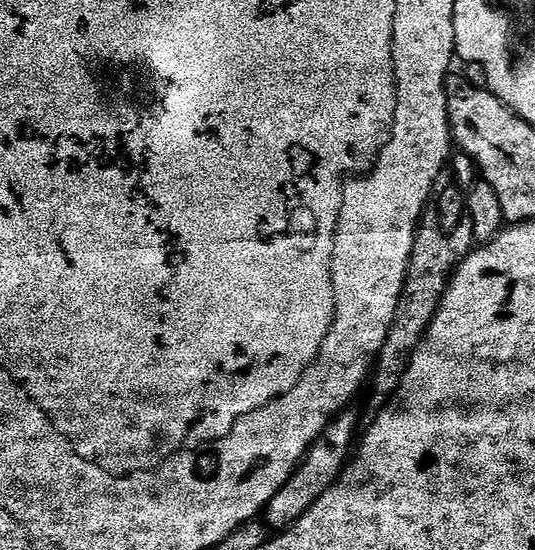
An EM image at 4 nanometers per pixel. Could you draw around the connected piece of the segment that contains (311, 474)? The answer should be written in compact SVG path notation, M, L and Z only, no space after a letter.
M345 410L328 423L326 430L322 430L320 437L305 452L294 475L288 479L286 486L282 486L282 490L278 490L278 494L274 494L274 498L270 498L268 507L262 513L273 533L279 534L285 528L292 528L298 522L298 518L302 518L302 514L306 514L306 510L310 510L310 506L314 506L314 502L318 502L318 498L322 498L322 494L326 494L326 490L334 486L334 482L350 463L354 441L357 439L356 427L359 424L360 420L352 410Z

